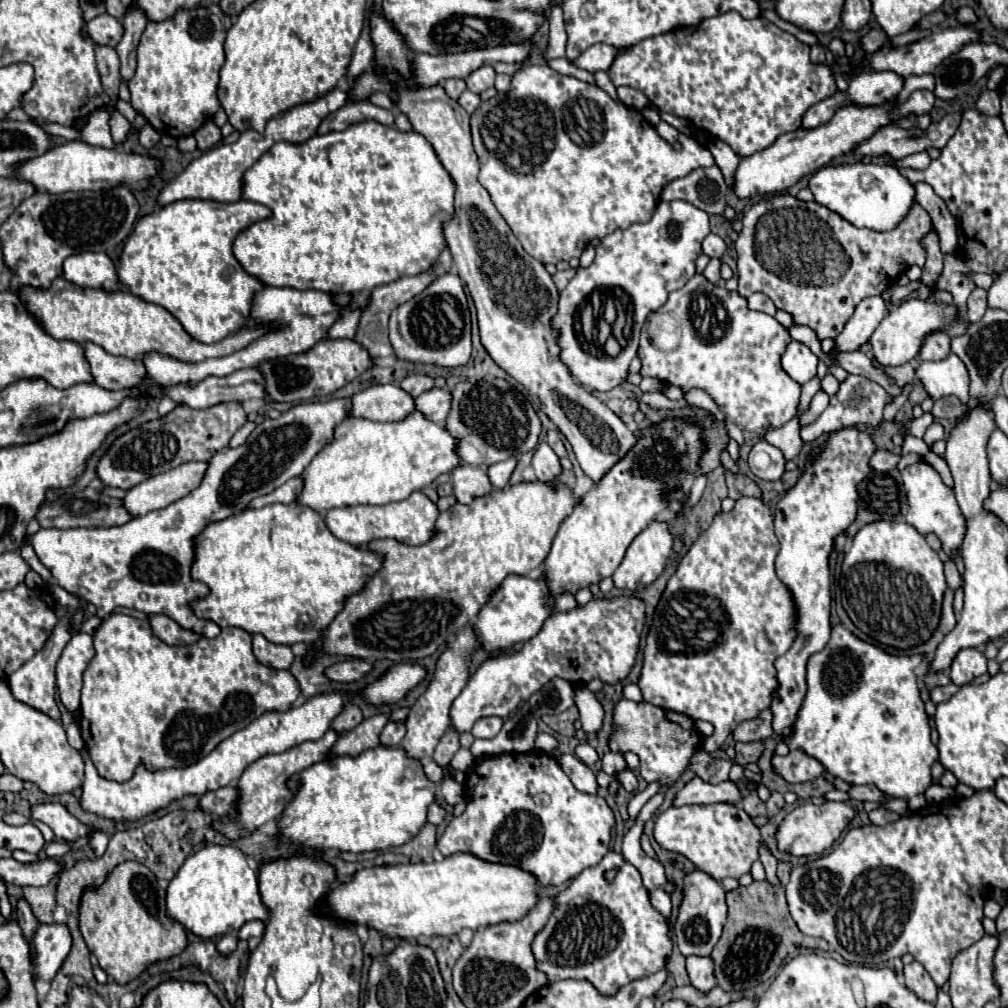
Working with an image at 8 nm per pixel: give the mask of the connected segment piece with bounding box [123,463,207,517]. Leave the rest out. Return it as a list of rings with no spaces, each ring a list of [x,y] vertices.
[[[183,463],[183,467],[175,467],[155,479],[147,479],[127,491],[123,497],[123,507],[133,517],[143,517],[149,511],[167,507],[167,503],[173,503],[193,491],[205,469],[207,463]]]

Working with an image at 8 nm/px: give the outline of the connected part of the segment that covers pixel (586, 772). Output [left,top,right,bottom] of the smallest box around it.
[559,755,597,793]

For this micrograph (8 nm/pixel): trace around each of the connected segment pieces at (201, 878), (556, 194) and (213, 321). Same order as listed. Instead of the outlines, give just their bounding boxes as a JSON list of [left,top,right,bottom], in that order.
[[167,845,267,939],[471,65,715,265],[119,199,271,343]]

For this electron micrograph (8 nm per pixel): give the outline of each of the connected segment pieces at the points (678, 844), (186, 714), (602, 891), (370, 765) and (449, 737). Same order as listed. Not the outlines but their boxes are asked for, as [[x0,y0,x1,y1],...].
[[655,803,761,881],[79,613,301,779],[531,851,671,997],[277,745,435,853],[433,727,459,767]]

